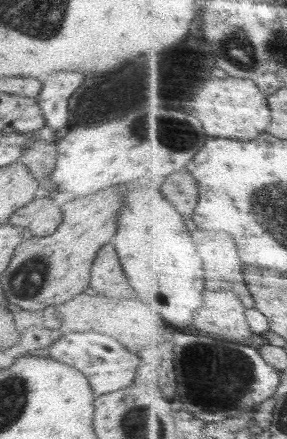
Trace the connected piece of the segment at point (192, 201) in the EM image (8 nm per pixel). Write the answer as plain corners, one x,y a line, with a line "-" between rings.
188,169
170,175
164,183
164,195
178,207
182,215
192,215
200,203
199,181

